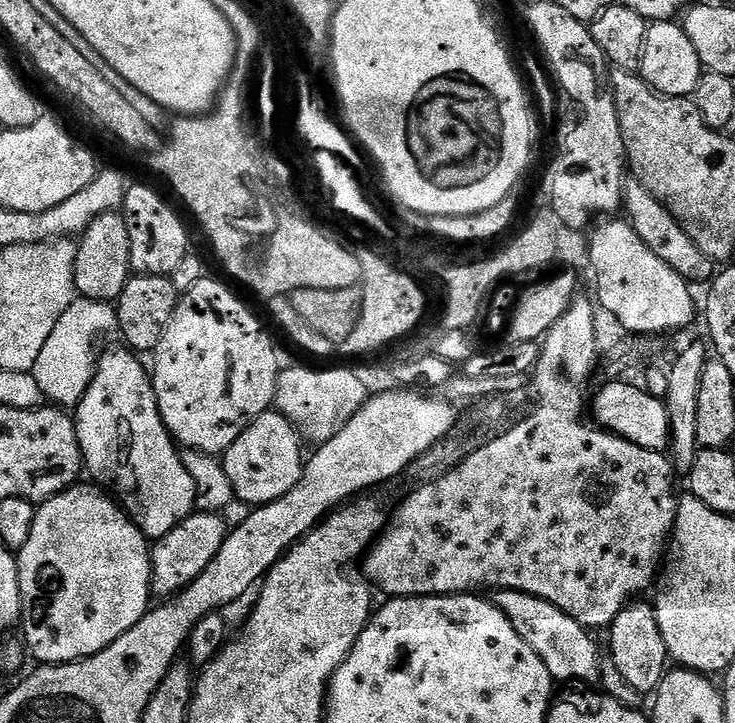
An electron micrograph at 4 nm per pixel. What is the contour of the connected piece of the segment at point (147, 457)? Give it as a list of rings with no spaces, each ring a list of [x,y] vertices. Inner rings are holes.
[[[119,347],[108,348],[105,352],[103,349],[99,353],[92,381],[74,409],[80,459],[87,475],[89,472],[101,489],[111,493],[138,526],[138,530],[142,530],[149,541],[155,542],[170,534],[174,526],[197,511],[194,478],[190,478],[181,449],[162,422],[149,369],[140,365],[141,357],[137,353],[127,347]]]

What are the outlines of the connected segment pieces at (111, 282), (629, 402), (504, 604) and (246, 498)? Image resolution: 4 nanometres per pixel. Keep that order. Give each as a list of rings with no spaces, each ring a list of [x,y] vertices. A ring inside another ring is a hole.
[[[119,211],[102,213],[78,236],[74,262],[76,291],[85,300],[115,302],[120,299],[122,290],[132,275],[130,234],[126,230],[124,217]]]
[[[623,379],[604,382],[600,389],[595,389],[590,400],[590,416],[603,431],[623,440],[634,442],[646,450],[664,452],[670,444],[670,424],[663,399],[653,396],[647,387],[636,384],[624,384]],[[593,416],[593,417],[592,417]]]
[[[500,590],[495,593],[494,603],[506,618],[510,618],[510,626],[518,630],[518,638],[542,658],[546,670],[557,680],[581,680],[584,686],[596,686],[602,680],[602,659],[592,641],[593,633],[583,628],[577,620],[570,618],[558,606],[525,592]]]
[[[269,410],[263,412],[257,420],[253,420],[251,426],[222,454],[226,478],[230,478],[230,486],[234,490],[236,500],[239,503],[248,504],[247,506],[259,506],[282,498],[282,494],[286,494],[300,481],[300,473],[302,471],[300,444],[302,445],[302,440],[296,429],[279,412]]]

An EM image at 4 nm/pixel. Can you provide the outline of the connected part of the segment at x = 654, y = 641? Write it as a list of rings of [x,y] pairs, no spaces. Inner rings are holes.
[[[629,602],[610,625],[610,631],[607,633],[608,648],[612,651],[610,663],[616,667],[618,674],[622,674],[622,678],[626,678],[629,686],[634,686],[634,690],[641,694],[652,694],[662,682],[670,664],[670,657],[666,642],[662,642],[662,634],[658,630],[655,607],[651,603],[636,603],[640,602]]]

